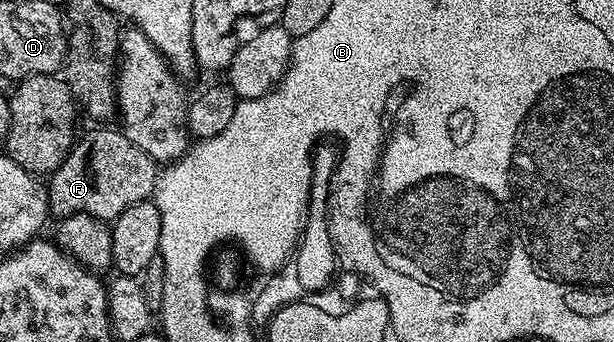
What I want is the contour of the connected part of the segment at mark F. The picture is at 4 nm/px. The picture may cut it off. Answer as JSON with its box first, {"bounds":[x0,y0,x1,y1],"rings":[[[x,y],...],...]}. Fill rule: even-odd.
{"bounds":[47,129,159,224],"rings":[[[120,129],[93,130],[85,139],[78,141],[63,160],[60,168],[53,171],[47,182],[49,192],[49,213],[54,219],[60,220],[72,214],[90,214],[106,224],[112,223],[114,218],[131,204],[139,204],[152,199],[153,189],[157,183],[159,173],[158,163],[153,161],[139,144],[135,144]]]}

